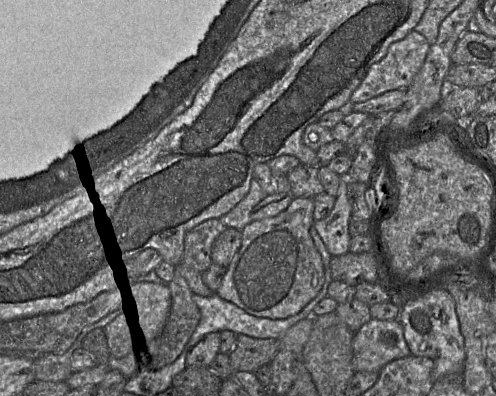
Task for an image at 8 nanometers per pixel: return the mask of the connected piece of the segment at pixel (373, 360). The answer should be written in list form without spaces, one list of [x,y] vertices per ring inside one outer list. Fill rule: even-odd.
[[[371,318],[354,334],[352,350],[355,372],[380,371],[392,360],[411,355],[398,319]]]

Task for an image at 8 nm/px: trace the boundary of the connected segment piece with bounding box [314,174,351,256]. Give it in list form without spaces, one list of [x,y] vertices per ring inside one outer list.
[[[339,175],[340,183],[334,207],[330,214],[321,220],[314,221],[314,227],[322,238],[331,256],[339,256],[349,252],[351,236],[349,220],[351,207],[347,197],[346,175]]]

